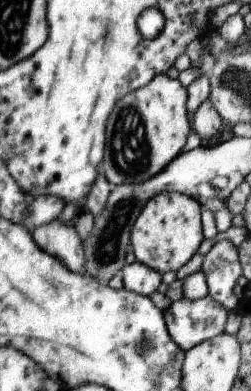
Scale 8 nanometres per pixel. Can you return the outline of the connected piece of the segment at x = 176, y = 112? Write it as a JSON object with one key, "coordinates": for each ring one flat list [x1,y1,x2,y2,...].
{"coordinates":[[158,74,122,98,106,120,106,154,102,160,104,176,114,184,142,184,160,174,182,150,190,132,187,90,177,78]]}

